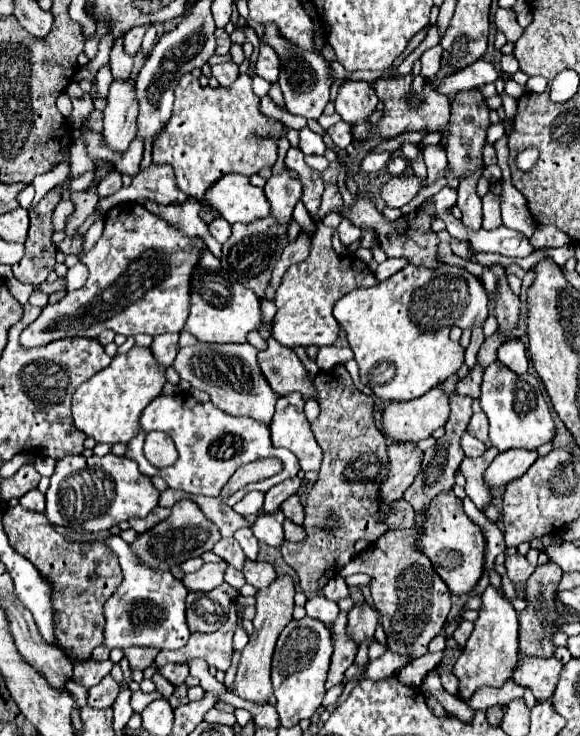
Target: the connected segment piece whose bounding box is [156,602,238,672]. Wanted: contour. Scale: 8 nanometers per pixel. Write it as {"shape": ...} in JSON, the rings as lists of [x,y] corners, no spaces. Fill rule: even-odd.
{"shape":[[[232,602],[228,620],[216,632],[212,632],[212,634],[194,632],[184,648],[160,652],[156,656],[156,666],[162,668],[168,662],[188,664],[188,660],[202,658],[208,662],[208,666],[216,666],[218,670],[226,672],[230,668],[230,658],[232,658],[232,636],[236,630],[236,620],[238,620],[236,604]]]}

